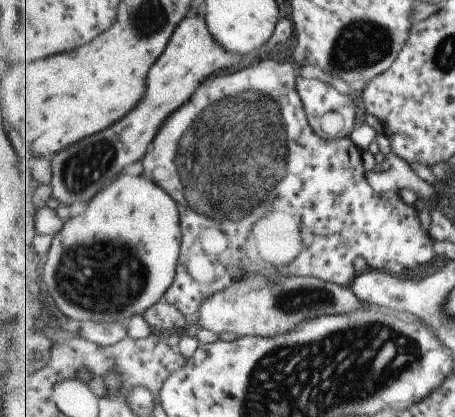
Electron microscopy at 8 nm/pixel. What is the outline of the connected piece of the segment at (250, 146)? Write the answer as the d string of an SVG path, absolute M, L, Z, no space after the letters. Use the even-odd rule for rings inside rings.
M266 59L259 61L255 65L244 67L241 70L228 71L225 74L211 76L185 106L182 106L167 119L167 122L161 127L161 132L158 132L154 138L152 142L153 147L150 147L149 152L142 160L143 175L167 190L175 199L179 210L181 210L180 215L184 232L182 254L178 262L179 266L176 277L171 288L165 294L165 300L176 306L186 316L197 314L204 301L220 290L223 290L223 288L230 287L236 281L243 279L248 273L251 275L263 275L270 279L287 277L287 272L289 272L289 274L297 274L297 277L315 276L315 278L344 287L351 285L352 280L357 276L353 262L359 256L366 260L368 268L387 271L395 276L401 276L401 274L407 274L407 270L417 270L417 268L425 266L436 255L433 242L431 242L431 236L421 230L419 210L415 206L415 203L412 205L405 204L401 200L398 190L395 192L377 193L371 188L371 184L367 182L367 171L363 168L361 149L357 147L357 144L349 137L346 139L321 138L313 130L298 91L297 78L295 68L289 62L277 62L277 60ZM181 144L183 144L183 160L175 160L177 154L179 154ZM276 201L282 201L281 211L275 210L278 208ZM239 220L257 220L252 224L250 232L255 239L255 248L260 257L259 260L253 260L251 254L249 254L249 250L245 250L244 240L247 236L243 232L245 226L237 226L235 224ZM300 233L303 236L303 252L299 254L299 258L291 266L288 266L300 252Z

